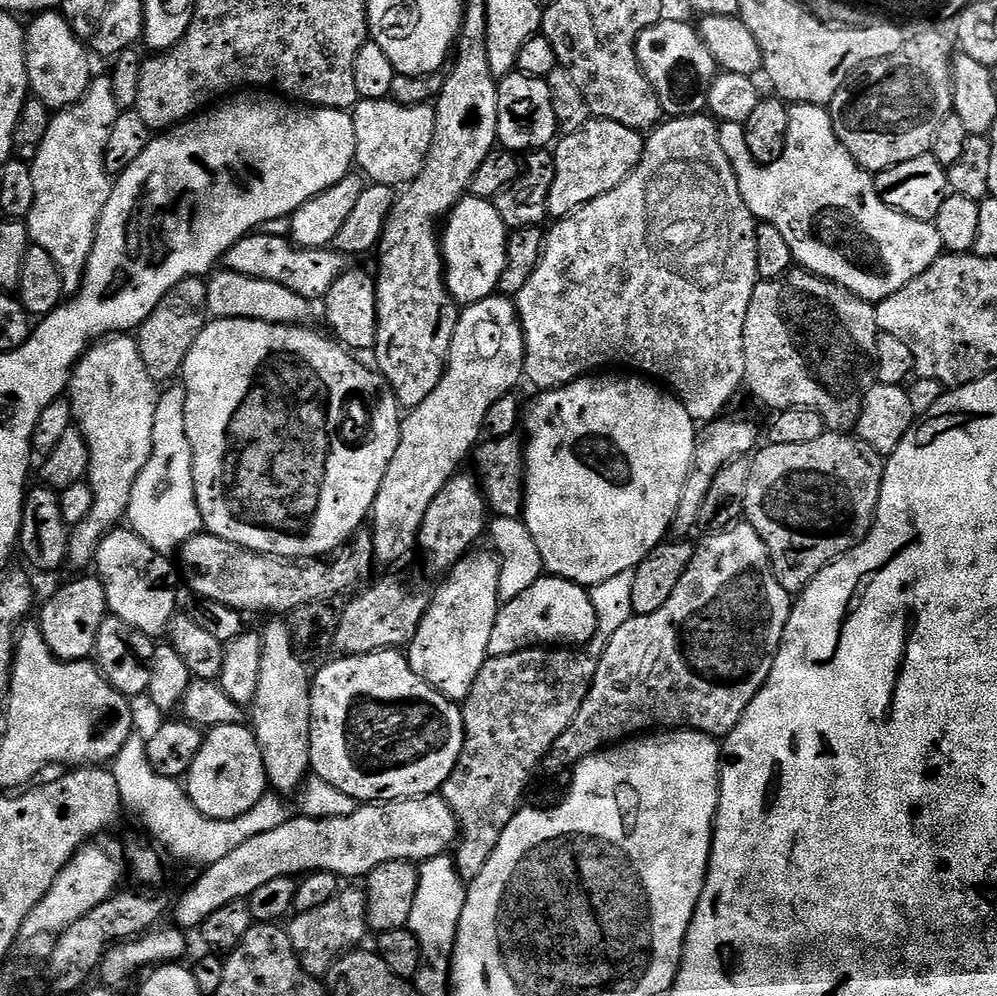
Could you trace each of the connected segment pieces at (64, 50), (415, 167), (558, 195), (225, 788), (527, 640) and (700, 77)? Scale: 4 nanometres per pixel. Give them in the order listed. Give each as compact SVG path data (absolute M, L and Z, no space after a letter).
M59 11L42 12L33 15L31 20L32 25L29 23L26 28L28 86L31 95L50 109L69 108L83 98L93 82L93 57L85 41L77 36L76 31L68 25L68 19Z
M361 100L350 115L354 122L356 164L372 184L407 186L422 170L434 142L436 109L432 104L402 106L395 100Z
M599 118L589 119L582 130L564 136L554 148L556 165L554 186L550 186L548 199L549 217L553 221L563 220L583 204L602 198L602 194L610 194L610 190L614 190L614 186L623 182L638 166L644 153L644 141L645 137L637 129Z
M231 724L211 729L204 737L202 750L198 750L196 766L186 777L186 791L202 814L215 820L233 820L238 814L246 814L266 794L269 787L268 775L264 773L262 750L256 741L256 733L244 724Z
M541 575L530 590L522 590L518 598L503 601L498 618L494 622L494 634L490 634L489 657L505 656L521 652L523 648L541 646L588 646L596 636L598 614L594 608L591 591L583 584L575 584L572 580L563 580L560 576Z
M665 18L659 24L642 30L636 43L636 57L650 82L654 94L658 94L660 111L665 117L698 116L708 112L708 95L712 93L714 81L718 75L718 61L712 55L712 47L705 42L695 27L683 24L680 20Z

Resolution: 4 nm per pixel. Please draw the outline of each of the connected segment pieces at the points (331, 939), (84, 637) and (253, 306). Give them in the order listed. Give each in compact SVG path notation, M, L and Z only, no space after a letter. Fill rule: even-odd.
M345 887L334 899L326 902L326 906L318 906L318 910L296 912L287 921L286 931L290 942L296 945L304 969L311 976L327 977L337 960L363 945L360 943L363 942L364 935L369 935L367 895L361 889L359 892L356 888Z
M84 576L81 580L62 585L45 602L38 617L46 642L59 660L87 660L95 653L98 630L102 630L102 622L110 613L104 581L92 576Z
M227 270L217 271L211 279L207 281L208 314L217 320L257 320L271 324L303 325L307 321L304 319L312 312L313 305L306 297L278 282L246 277Z

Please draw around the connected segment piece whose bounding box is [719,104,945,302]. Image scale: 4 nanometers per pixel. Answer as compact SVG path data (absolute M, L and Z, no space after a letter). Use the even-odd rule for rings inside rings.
M793 104L790 108L792 125L784 141L784 153L778 162L760 164L746 150L743 124L719 125L722 150L734 166L738 190L757 221L767 222L782 230L790 245L792 259L806 272L833 280L863 300L879 302L890 294L902 290L918 274L922 274L945 251L935 223L915 220L882 202L876 189L873 173L860 168L834 134L832 114L819 104Z

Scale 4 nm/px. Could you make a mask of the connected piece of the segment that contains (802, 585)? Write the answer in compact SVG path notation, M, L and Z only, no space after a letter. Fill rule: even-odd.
M829 430L822 438L806 442L803 446L765 443L751 457L751 461L744 516L766 542L778 582L788 593L799 594L816 579L823 568L835 560L841 560L848 551L857 548L868 537L876 520L876 507L884 481L885 457L855 435Z

